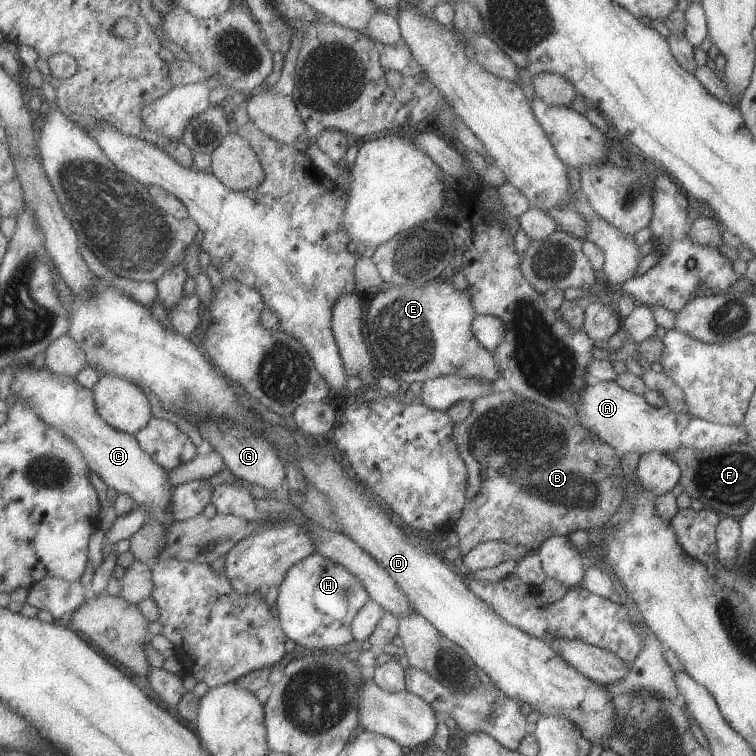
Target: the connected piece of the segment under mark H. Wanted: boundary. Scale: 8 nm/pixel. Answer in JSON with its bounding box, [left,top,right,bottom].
[276,551,372,652]

